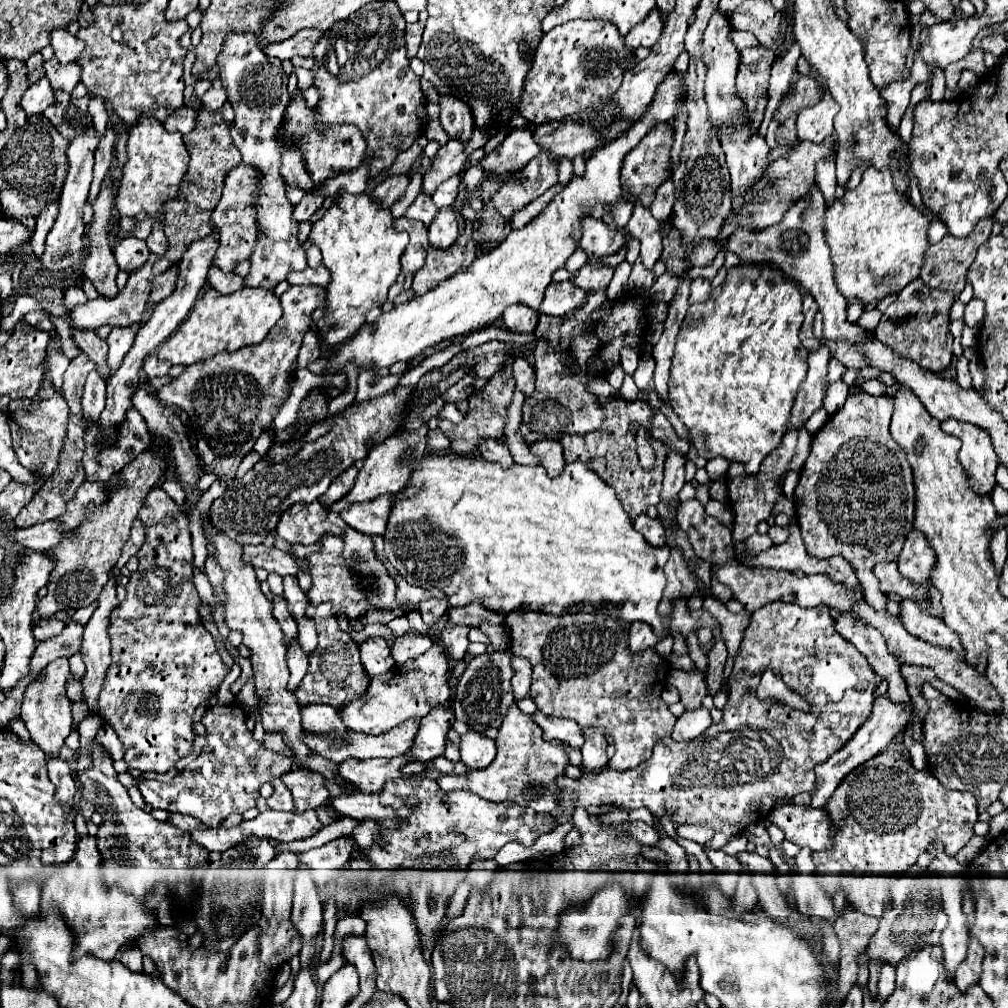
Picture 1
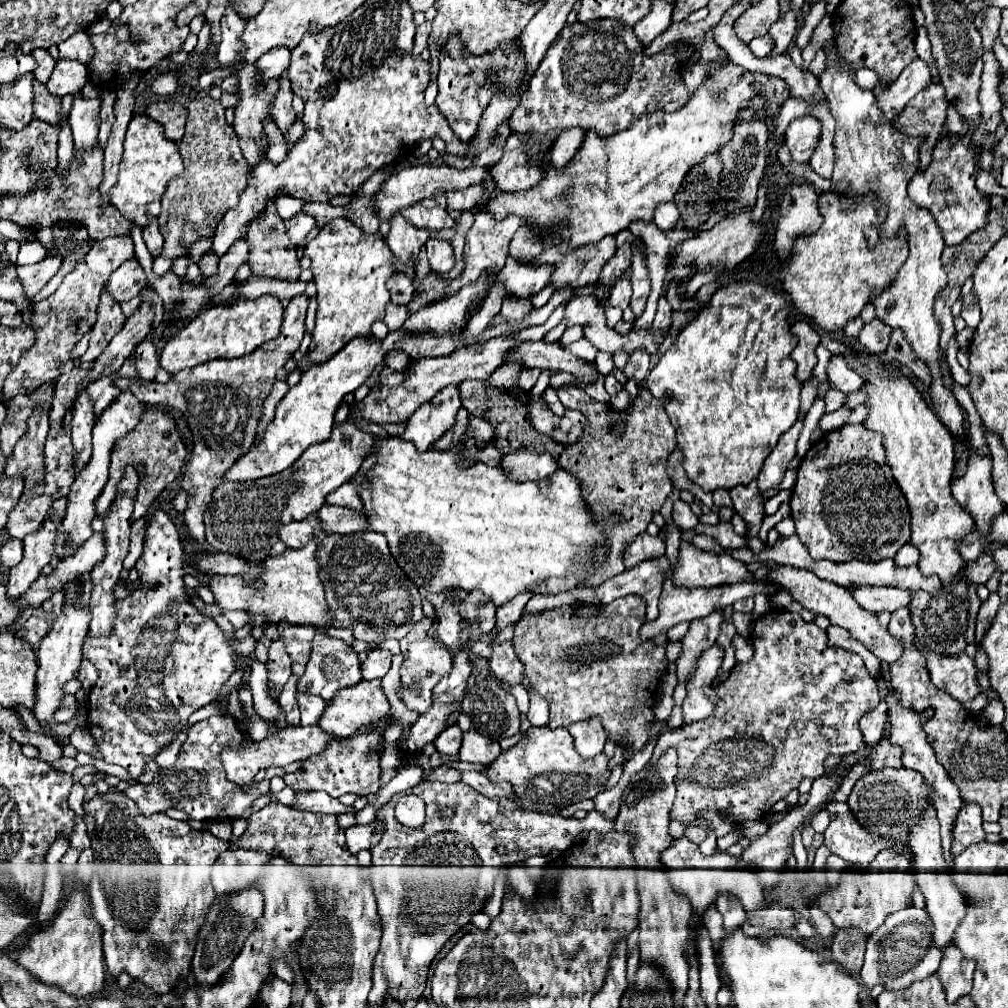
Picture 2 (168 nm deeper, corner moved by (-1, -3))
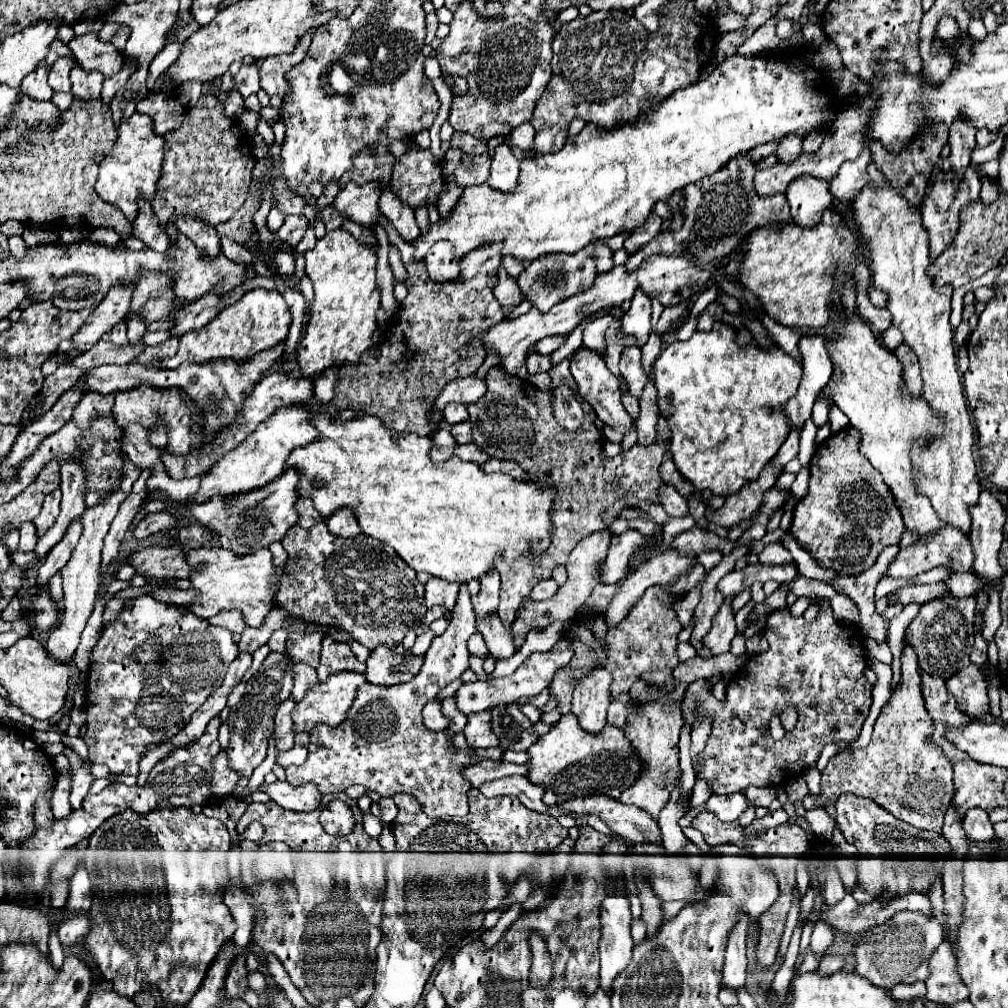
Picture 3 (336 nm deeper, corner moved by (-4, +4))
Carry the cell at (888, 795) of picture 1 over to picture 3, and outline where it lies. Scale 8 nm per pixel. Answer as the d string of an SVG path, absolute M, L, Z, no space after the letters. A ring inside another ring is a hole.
M974 807L966 813L966 837L970 841L992 841L994 829L988 819L988 813Z

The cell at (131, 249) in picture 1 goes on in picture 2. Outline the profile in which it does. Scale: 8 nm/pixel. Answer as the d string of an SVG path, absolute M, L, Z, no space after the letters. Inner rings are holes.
M137 258L125 260L113 274L107 284L111 296L121 304L125 300L135 298L143 286L147 284L147 276L143 276L143 268L137 262Z

